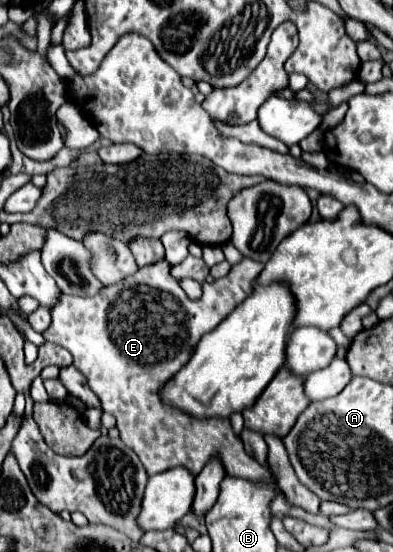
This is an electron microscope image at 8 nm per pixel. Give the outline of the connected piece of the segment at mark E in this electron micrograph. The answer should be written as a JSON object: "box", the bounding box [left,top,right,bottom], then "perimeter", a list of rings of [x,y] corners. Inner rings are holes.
{"box":[43,257,335,531],"perimeter":[[[245,257],[241,263],[233,265],[229,275],[203,283],[203,295],[191,301],[171,277],[171,265],[167,259],[159,259],[155,265],[145,265],[123,281],[103,287],[95,297],[71,297],[61,293],[59,301],[51,307],[51,325],[43,331],[43,337],[45,341],[65,347],[73,355],[73,365],[87,377],[91,391],[101,401],[101,409],[117,419],[121,441],[137,453],[149,475],[163,473],[177,465],[189,469],[191,475],[199,475],[203,465],[215,457],[221,461],[227,477],[273,485],[273,515],[291,515],[307,521],[309,525],[319,525],[333,531],[335,525],[329,517],[321,513],[303,513],[303,509],[291,505],[291,501],[283,497],[269,469],[245,453],[243,443],[233,435],[229,421],[191,419],[177,409],[163,407],[157,395],[165,381],[169,381],[191,359],[199,339],[213,331],[239,303],[251,295],[261,269],[263,265],[259,261]]]}

